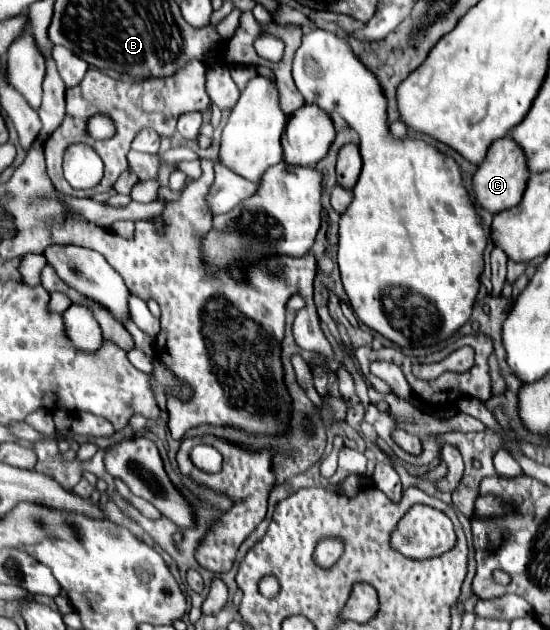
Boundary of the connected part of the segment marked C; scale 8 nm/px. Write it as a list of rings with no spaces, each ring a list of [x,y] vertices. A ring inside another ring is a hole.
[[[505,136],[491,144],[487,158],[477,168],[473,176],[473,192],[485,210],[497,214],[497,210],[507,210],[515,206],[519,198],[523,198],[523,186],[527,184],[527,174],[529,174],[529,166],[521,146],[517,146],[517,142],[511,136]]]

